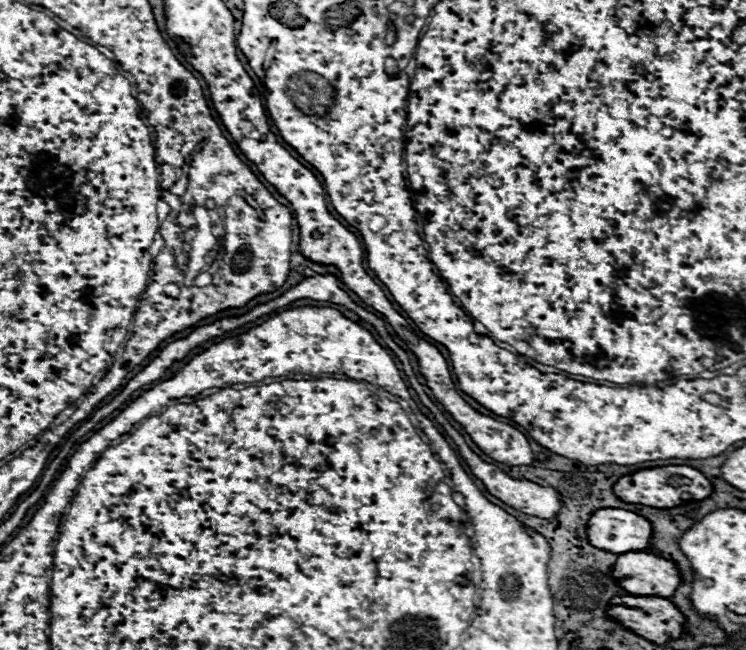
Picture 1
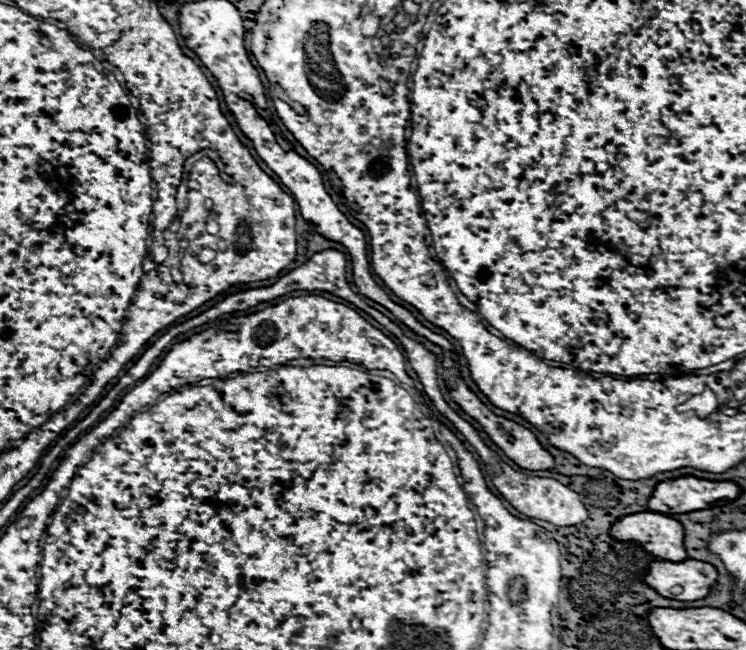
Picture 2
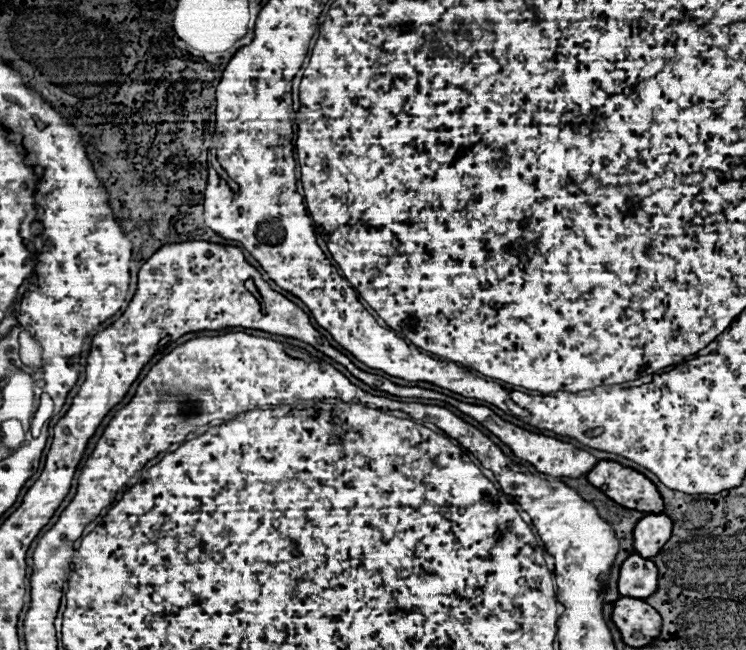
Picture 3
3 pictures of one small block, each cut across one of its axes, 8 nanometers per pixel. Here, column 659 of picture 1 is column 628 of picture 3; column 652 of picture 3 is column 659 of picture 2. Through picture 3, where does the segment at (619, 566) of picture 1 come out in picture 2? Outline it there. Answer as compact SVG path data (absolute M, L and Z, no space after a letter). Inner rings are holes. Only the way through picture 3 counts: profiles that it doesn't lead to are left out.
M702 560L654 562L644 580L664 598L694 602L710 594L710 588L718 582L718 570Z

